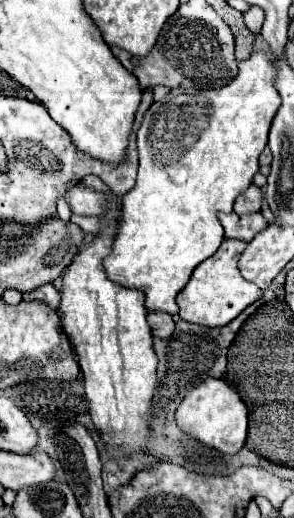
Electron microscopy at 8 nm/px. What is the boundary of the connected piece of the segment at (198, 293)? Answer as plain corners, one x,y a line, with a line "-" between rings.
227,239
221,243
215,255
205,259
191,275
185,289
177,295
179,305
179,317
189,323
205,325
205,327
223,327
231,323
237,315
241,315
251,303
259,301
263,297
263,291
253,285
251,281
245,281
239,271
239,257
245,251
247,241

